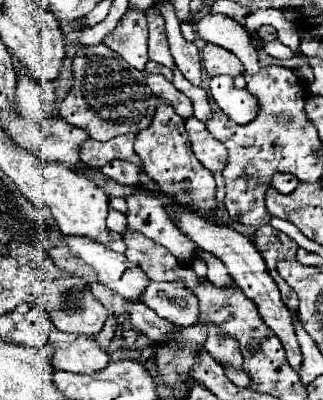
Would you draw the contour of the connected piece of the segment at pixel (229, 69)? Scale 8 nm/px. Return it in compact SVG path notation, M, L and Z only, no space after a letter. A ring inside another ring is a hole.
M207 44L203 48L203 68L207 70L207 74L213 78L213 76L221 76L221 74L227 74L231 78L243 74L243 66L241 66L241 60L221 48L221 46L213 46L213 44Z

